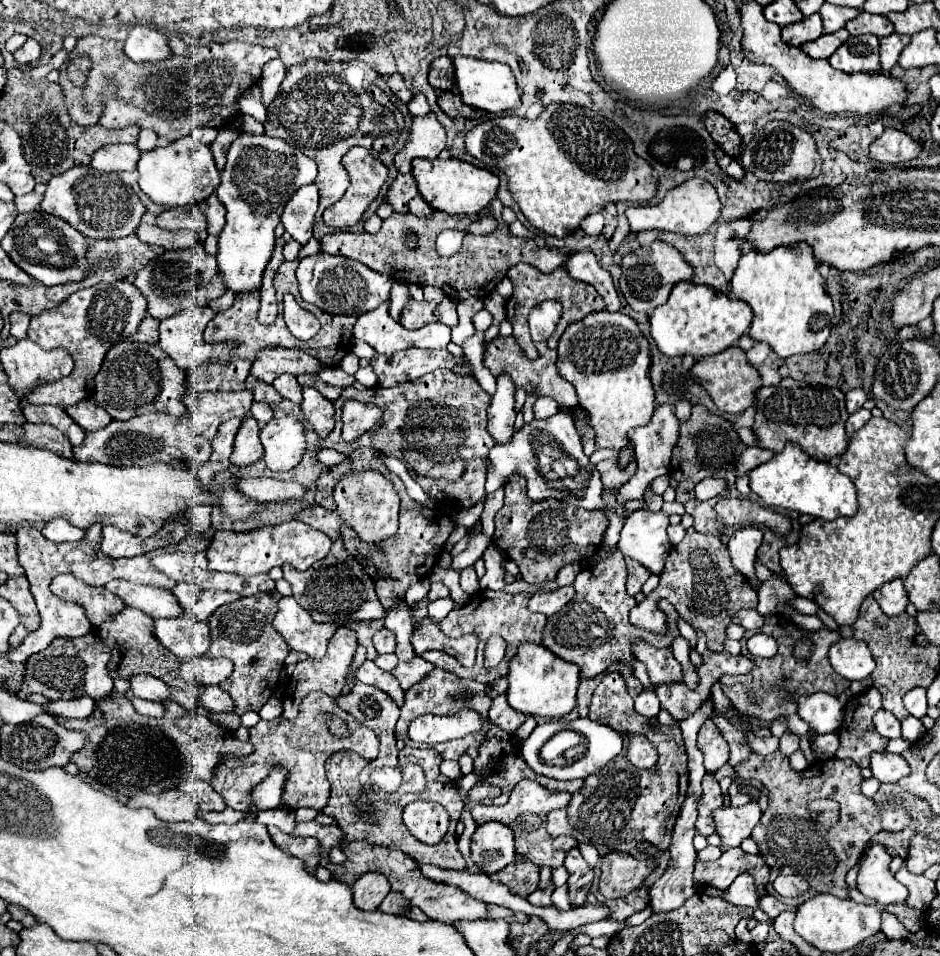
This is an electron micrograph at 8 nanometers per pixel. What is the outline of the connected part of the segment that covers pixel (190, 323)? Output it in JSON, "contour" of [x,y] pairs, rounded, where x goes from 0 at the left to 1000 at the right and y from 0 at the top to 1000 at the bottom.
{"contour":[[[215,320],[215,322],[189,326],[189,328],[174,333],[170,337],[170,358],[168,360],[194,387],[204,387],[204,385],[211,385],[219,379],[226,379],[226,377],[234,377],[234,379],[245,377],[245,368],[240,368],[238,362],[223,362],[215,354],[217,343],[223,337],[223,333],[228,333],[228,324],[223,320]]]}

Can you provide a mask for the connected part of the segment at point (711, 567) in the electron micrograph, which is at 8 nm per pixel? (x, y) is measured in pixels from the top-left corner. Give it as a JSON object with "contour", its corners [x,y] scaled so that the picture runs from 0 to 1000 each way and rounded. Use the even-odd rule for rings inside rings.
{"contour":[[[732,552],[732,559],[723,569],[713,575],[709,594],[702,600],[702,611],[698,615],[702,626],[709,626],[719,634],[721,642],[738,657],[745,657],[753,665],[753,680],[770,682],[772,657],[779,651],[781,642],[791,636],[806,634],[806,621],[798,609],[779,592],[774,573],[762,561],[749,561],[738,552]]]}

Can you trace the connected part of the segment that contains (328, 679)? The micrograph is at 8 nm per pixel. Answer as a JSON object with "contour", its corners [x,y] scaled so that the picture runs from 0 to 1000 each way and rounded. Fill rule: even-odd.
{"contour":[[[360,657],[357,663],[351,667],[349,682],[347,682],[347,686],[343,690],[323,690],[323,692],[317,692],[315,699],[313,699],[313,705],[309,707],[309,713],[306,713],[306,732],[300,734],[300,749],[304,753],[313,753],[317,749],[317,736],[330,724],[343,723],[347,724],[349,728],[353,728],[353,730],[360,730],[364,726],[364,720],[368,718],[368,707],[372,703],[379,678],[381,678],[379,661],[372,659],[372,657]],[[304,738],[306,738],[306,745],[302,747]]]}

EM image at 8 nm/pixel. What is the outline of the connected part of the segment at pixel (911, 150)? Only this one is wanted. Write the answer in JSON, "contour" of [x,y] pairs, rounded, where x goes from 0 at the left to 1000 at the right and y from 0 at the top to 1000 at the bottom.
{"contour":[[[943,134],[936,144],[926,151],[926,165],[943,172],[960,172],[979,161],[979,153],[964,140],[951,134]]]}

